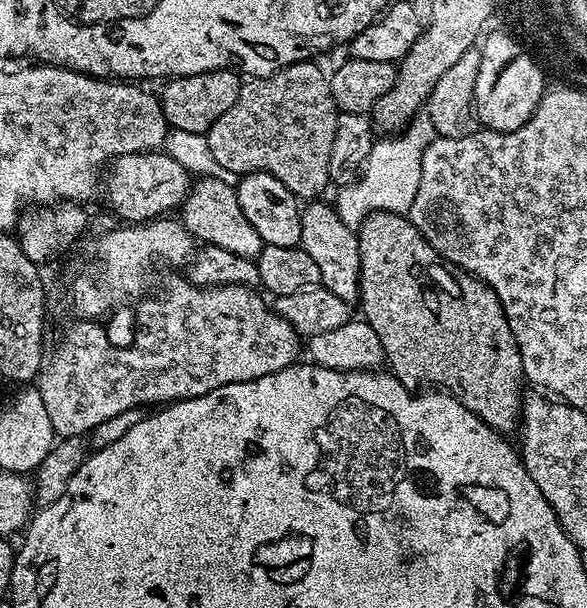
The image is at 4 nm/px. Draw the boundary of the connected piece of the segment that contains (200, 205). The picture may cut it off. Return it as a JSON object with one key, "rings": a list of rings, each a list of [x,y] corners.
{"rings":[[[201,177],[190,186],[189,196],[181,202],[179,218],[188,229],[194,240],[202,244],[219,245],[231,253],[239,253],[239,257],[256,260],[263,246],[259,233],[255,233],[255,225],[243,217],[243,209],[239,209],[239,197],[236,187],[223,181],[215,181]]]}

